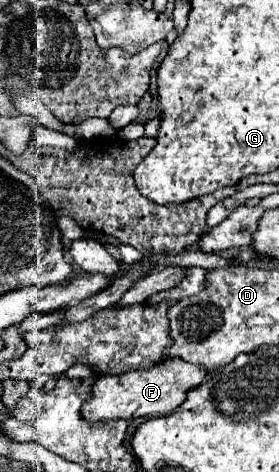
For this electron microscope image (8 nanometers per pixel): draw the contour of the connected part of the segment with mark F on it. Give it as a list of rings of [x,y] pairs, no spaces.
[[[182,359],[162,361],[146,371],[128,371],[122,375],[100,375],[92,385],[92,395],[82,405],[82,419],[90,423],[108,423],[112,419],[142,419],[150,415],[168,415],[182,405],[184,395],[202,385],[208,379],[208,371],[200,365],[186,363]]]

